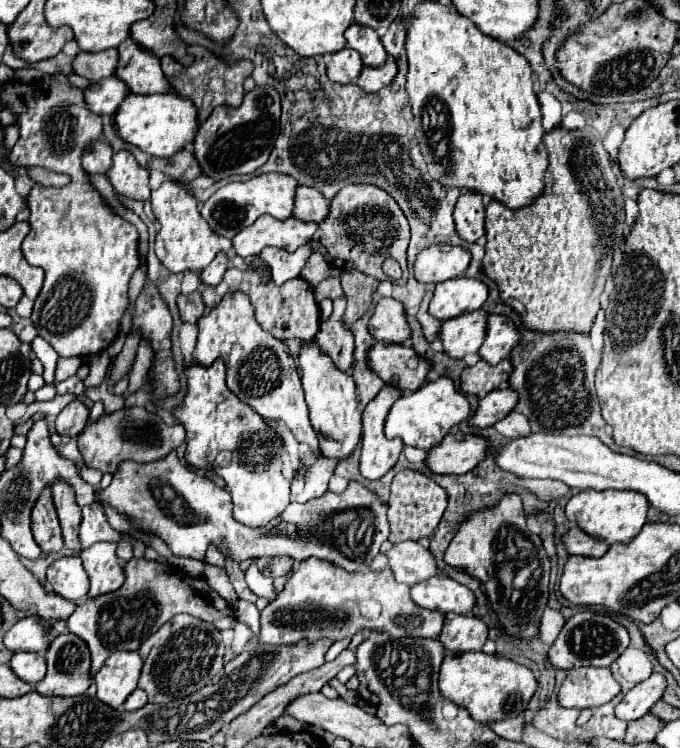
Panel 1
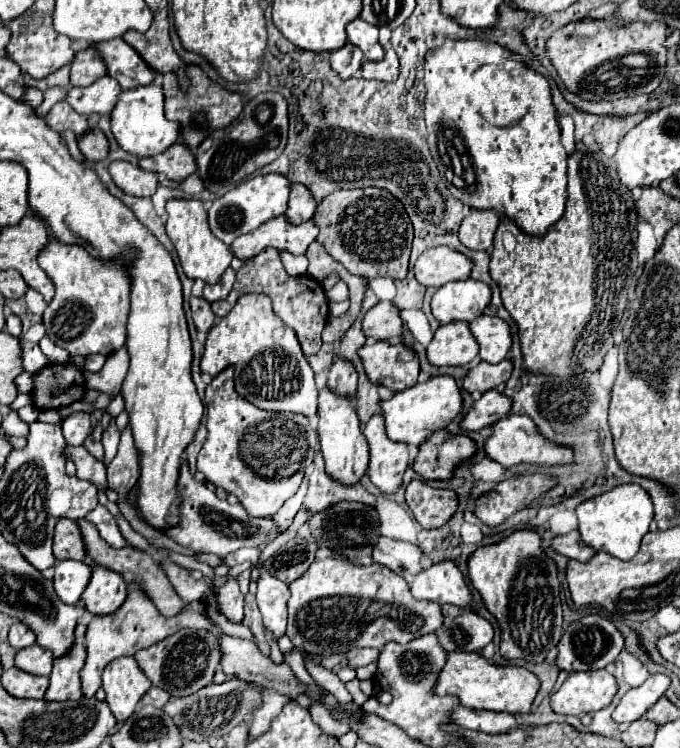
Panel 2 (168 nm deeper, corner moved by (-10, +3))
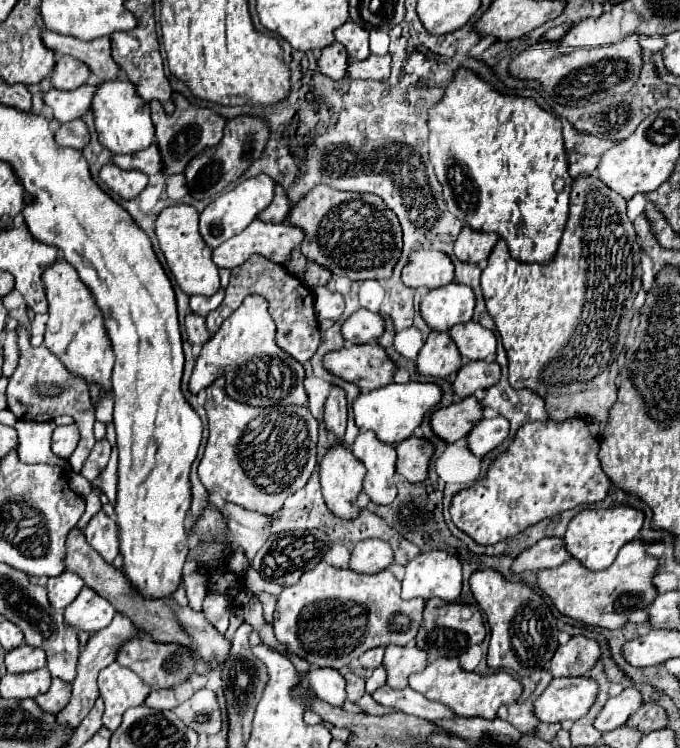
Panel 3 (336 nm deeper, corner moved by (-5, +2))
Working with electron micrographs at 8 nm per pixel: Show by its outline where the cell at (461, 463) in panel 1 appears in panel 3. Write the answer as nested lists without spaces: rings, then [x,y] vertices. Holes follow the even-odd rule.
[[[409,437],[397,449],[397,473],[409,483],[421,483],[429,475],[429,461],[435,447],[425,437]]]

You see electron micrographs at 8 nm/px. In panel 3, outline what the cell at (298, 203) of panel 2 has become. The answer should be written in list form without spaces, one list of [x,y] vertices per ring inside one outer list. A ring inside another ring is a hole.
[[[275,185],[273,203],[259,217],[265,223],[285,223],[289,217],[289,211],[291,211],[291,201],[289,201],[285,189],[281,189],[281,185]]]

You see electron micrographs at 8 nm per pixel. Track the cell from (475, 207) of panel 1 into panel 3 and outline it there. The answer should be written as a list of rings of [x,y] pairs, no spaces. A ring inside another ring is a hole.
[[[465,225],[455,241],[455,255],[465,263],[481,263],[489,257],[497,239],[497,233],[479,233]]]

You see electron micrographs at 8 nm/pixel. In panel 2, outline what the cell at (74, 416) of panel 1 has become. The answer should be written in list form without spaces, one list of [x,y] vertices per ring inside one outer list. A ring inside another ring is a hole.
[[[76,412],[76,414],[70,414],[68,418],[64,418],[62,422],[62,434],[64,434],[64,440],[66,444],[70,446],[80,446],[86,436],[90,434],[90,414],[86,412]]]

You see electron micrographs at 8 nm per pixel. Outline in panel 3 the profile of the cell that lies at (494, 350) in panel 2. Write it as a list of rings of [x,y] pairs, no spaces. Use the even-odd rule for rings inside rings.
[[[467,321],[461,325],[455,325],[449,335],[457,343],[463,357],[469,357],[469,361],[477,361],[475,357],[483,357],[481,361],[493,361],[497,339],[495,333],[487,327],[483,327],[477,321]]]

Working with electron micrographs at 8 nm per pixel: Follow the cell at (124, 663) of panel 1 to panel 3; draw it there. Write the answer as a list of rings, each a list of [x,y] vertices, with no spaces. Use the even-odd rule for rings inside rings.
[[[111,663],[99,673],[99,689],[101,699],[105,701],[103,725],[115,731],[121,725],[123,713],[129,707],[137,707],[151,693],[149,685],[145,685],[131,669],[121,667],[119,663]]]

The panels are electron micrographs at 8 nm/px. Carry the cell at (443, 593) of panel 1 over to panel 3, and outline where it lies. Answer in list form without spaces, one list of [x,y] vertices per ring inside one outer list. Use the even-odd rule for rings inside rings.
[[[445,551],[421,553],[419,557],[415,557],[413,561],[409,561],[405,565],[405,577],[401,583],[403,583],[401,597],[405,597],[405,599],[421,597],[421,599],[429,601],[431,597],[439,597],[447,603],[455,603],[461,595],[461,561],[459,561],[459,557],[449,555]]]

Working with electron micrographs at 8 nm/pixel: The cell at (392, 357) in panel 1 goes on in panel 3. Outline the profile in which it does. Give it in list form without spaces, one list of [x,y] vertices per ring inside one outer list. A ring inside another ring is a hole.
[[[377,343],[349,345],[325,355],[325,367],[361,389],[373,391],[393,383],[397,365]]]

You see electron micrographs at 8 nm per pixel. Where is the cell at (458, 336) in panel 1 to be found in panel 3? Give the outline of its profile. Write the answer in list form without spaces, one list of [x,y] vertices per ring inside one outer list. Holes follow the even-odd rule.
[[[431,331],[417,357],[417,371],[431,377],[447,377],[461,369],[461,353],[445,331]]]

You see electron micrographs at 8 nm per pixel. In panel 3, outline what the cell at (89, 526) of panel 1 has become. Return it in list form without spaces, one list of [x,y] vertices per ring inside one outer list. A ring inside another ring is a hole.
[[[99,511],[85,527],[85,537],[89,545],[99,551],[101,557],[105,557],[107,563],[113,563],[113,559],[119,555],[119,537],[117,537],[117,525]]]

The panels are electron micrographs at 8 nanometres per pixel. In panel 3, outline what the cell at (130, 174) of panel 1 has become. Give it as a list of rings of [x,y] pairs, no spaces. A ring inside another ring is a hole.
[[[113,163],[103,165],[101,171],[99,171],[99,177],[109,189],[119,193],[123,199],[139,197],[141,191],[149,183],[149,177],[145,173],[141,173],[141,171],[125,171],[125,169],[119,169]]]

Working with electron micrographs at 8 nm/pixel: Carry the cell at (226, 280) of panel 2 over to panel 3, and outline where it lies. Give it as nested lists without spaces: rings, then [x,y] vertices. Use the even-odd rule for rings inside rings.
[[[219,289],[219,291],[217,291],[215,295],[211,295],[211,297],[205,297],[205,295],[193,295],[191,301],[189,301],[189,307],[191,307],[193,313],[205,317],[209,311],[213,311],[213,309],[219,307],[219,303],[223,301],[223,297],[225,297],[225,289]]]

